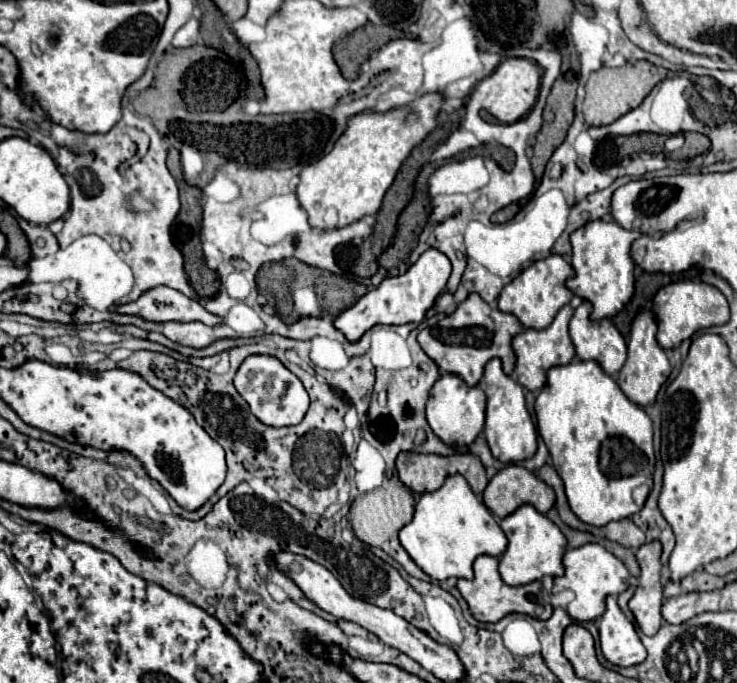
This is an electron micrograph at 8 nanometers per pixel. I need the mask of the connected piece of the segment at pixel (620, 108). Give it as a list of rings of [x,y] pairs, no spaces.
[[[639,60],[639,62],[629,62],[621,68],[601,68],[593,72],[585,84],[587,96],[583,102],[583,118],[589,126],[605,126],[627,114],[629,110],[637,108],[643,98],[653,90],[655,84],[659,84],[663,78],[669,76],[669,70],[659,68],[651,62]]]

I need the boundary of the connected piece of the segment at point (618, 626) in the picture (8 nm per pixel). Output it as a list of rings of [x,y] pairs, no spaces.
[[[607,596],[607,610],[599,622],[601,650],[605,658],[615,666],[635,666],[647,656],[635,626],[617,606],[615,596]]]

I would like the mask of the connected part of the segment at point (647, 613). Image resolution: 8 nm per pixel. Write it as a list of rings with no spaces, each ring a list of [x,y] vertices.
[[[653,540],[643,544],[637,550],[637,562],[641,566],[639,586],[635,596],[629,600],[629,610],[633,612],[637,624],[647,636],[657,634],[663,624],[661,604],[663,604],[663,586],[661,586],[661,542]]]

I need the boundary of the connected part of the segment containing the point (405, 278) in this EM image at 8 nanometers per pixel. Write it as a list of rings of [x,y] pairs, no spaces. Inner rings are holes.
[[[429,248],[403,276],[385,278],[377,288],[369,290],[363,298],[359,298],[357,304],[347,308],[335,320],[335,326],[351,342],[357,342],[363,336],[363,332],[367,332],[375,324],[409,324],[409,322],[419,324],[425,318],[427,310],[433,308],[437,296],[443,292],[449,276],[451,276],[451,260],[437,248]]]

